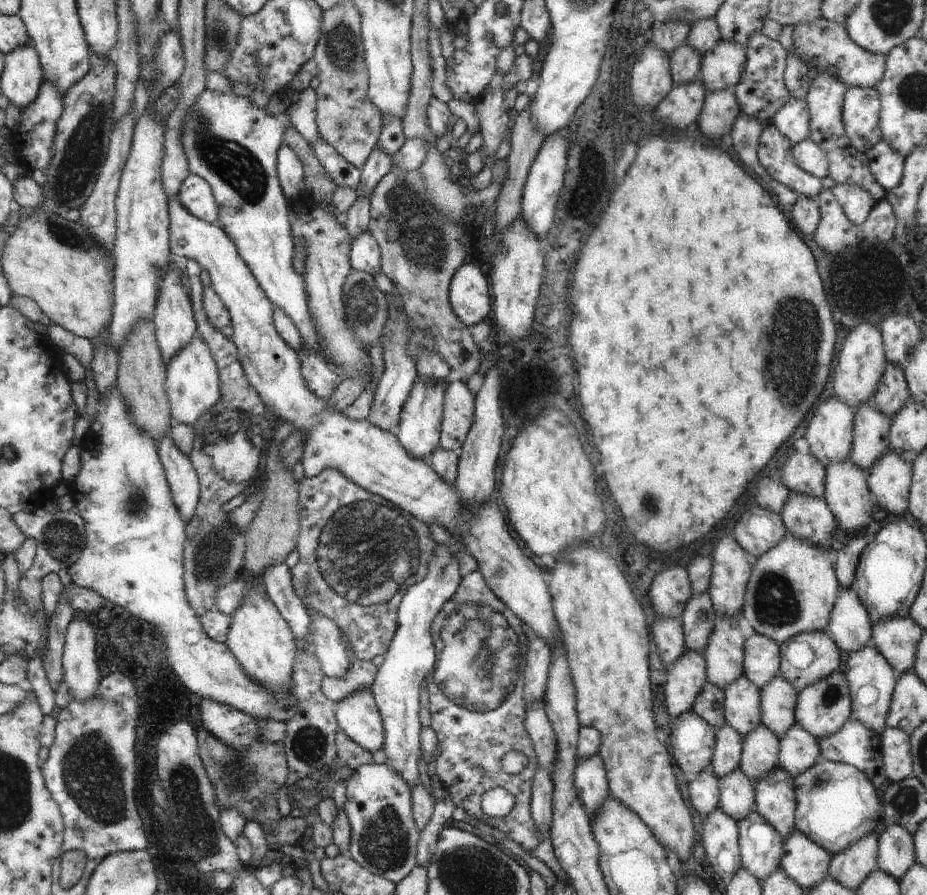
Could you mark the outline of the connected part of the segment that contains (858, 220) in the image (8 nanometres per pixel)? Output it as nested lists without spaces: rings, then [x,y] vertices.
[[[835,185],[831,188],[832,194],[840,203],[848,220],[857,226],[861,225],[870,214],[875,202],[870,193],[863,191],[858,185]]]

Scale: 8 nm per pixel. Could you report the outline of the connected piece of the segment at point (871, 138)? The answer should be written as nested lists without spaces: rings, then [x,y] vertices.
[[[848,87],[842,101],[842,122],[852,148],[864,153],[880,142],[881,104],[874,88]]]

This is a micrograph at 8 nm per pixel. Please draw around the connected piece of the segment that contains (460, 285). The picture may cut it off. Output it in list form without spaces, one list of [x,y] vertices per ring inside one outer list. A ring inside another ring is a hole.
[[[463,264],[449,284],[449,301],[456,316],[468,327],[490,319],[488,275],[480,267]]]

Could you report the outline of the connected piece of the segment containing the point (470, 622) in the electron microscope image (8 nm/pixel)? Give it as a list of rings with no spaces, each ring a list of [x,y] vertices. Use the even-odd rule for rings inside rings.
[[[481,571],[464,576],[457,591],[446,601],[434,617],[431,637],[438,655],[436,667],[424,680],[428,688],[430,728],[440,742],[440,756],[434,762],[434,770],[441,783],[448,789],[456,807],[465,810],[473,819],[487,823],[505,832],[526,851],[533,851],[544,839],[531,817],[532,781],[539,766],[529,732],[525,727],[524,664],[527,640],[522,630],[523,622],[502,602],[486,584]],[[510,750],[518,750],[528,758],[525,769],[517,775],[502,771],[502,757]],[[496,787],[509,792],[515,800],[505,819],[488,816],[482,810],[482,795]]]

